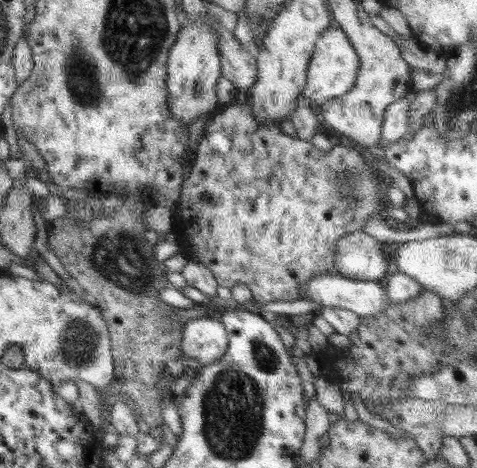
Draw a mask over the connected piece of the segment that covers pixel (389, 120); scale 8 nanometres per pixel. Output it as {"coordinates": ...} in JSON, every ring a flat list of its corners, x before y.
{"coordinates":[[409,90,402,98,389,104,385,110,385,121,381,126,381,135,376,146,377,151,386,149,389,145,398,142,406,133,409,132,409,104,416,98,417,93]]}

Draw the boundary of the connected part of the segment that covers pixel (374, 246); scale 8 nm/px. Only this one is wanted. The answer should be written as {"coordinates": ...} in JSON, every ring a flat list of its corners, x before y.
{"coordinates":[[363,230,339,238,333,254,333,265,338,275,354,280,383,282,389,276,382,243]]}

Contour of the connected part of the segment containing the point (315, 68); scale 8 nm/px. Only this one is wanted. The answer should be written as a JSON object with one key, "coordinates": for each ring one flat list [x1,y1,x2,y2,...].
{"coordinates":[[338,26,326,29,316,41,314,54,308,63,307,81,302,92,311,102,313,110,319,112,325,102,342,96,346,94,346,91,352,89,356,82,359,66,357,52,346,33]]}

